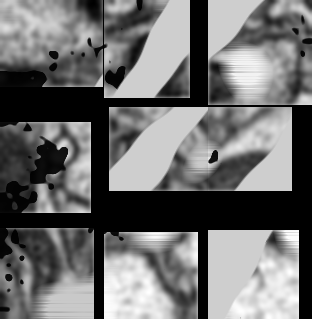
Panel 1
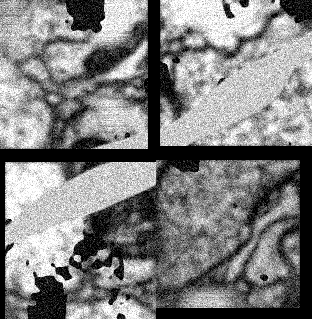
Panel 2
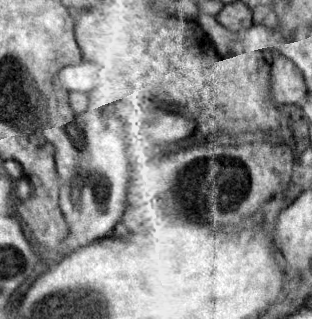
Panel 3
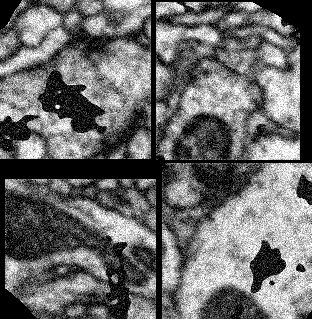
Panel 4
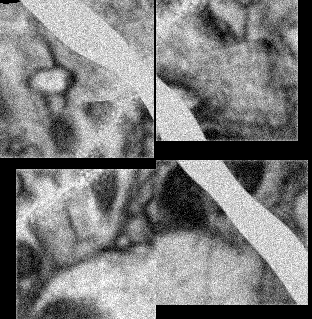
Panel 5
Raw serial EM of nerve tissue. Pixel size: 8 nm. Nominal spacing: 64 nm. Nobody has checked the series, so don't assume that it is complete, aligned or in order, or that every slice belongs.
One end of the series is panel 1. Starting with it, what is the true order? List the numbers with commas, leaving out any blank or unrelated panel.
1, 4, 3, 5, 2

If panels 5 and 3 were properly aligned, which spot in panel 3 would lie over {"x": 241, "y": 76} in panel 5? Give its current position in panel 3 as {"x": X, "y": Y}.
{"x": 238, "y": 97}

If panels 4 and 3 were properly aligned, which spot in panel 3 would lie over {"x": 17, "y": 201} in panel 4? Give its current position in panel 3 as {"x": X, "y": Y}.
{"x": 39, "y": 74}

